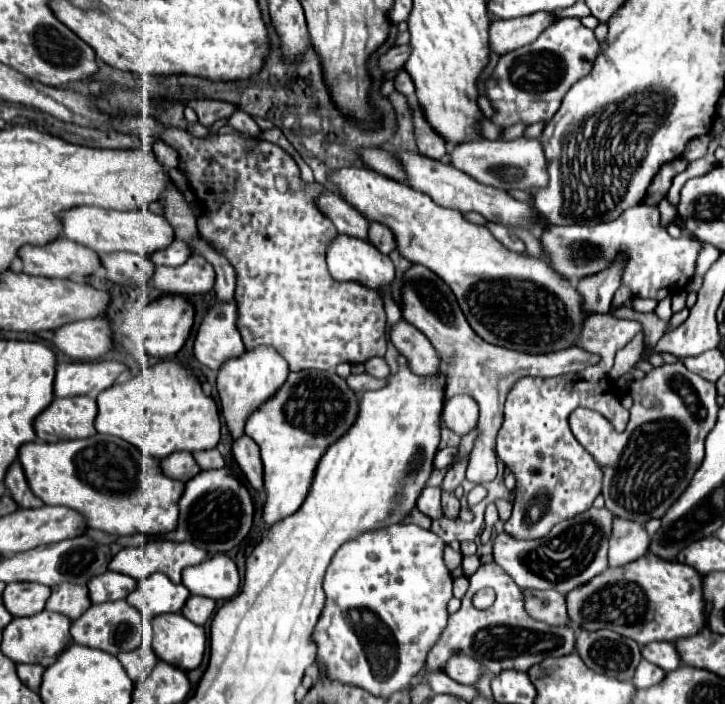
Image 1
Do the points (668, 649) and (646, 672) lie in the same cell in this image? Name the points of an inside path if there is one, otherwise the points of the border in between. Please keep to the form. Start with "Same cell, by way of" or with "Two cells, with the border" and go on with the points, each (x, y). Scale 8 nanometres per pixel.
Two cells, with the border (643, 658), (650, 661), (650, 663), (657, 665), (659, 668), (662, 668), (663, 672), (666, 672), (667, 674)

